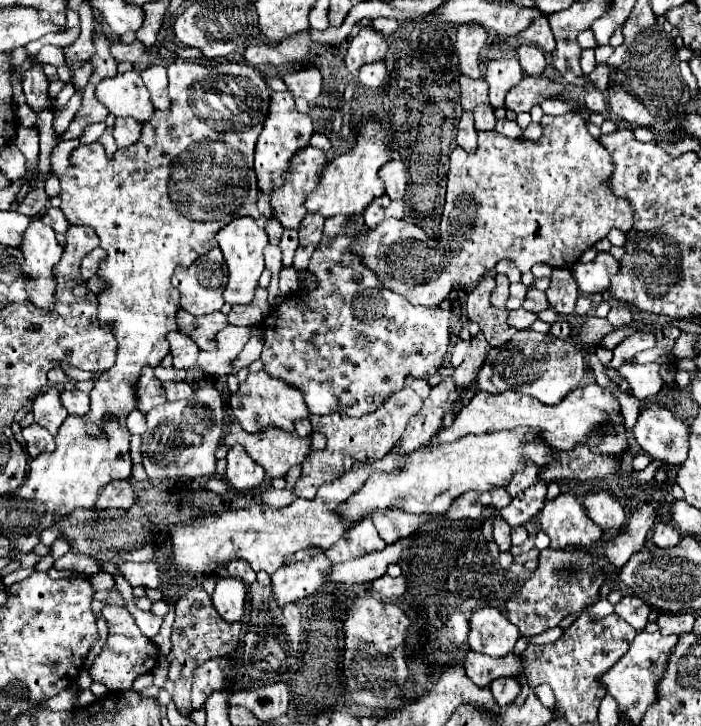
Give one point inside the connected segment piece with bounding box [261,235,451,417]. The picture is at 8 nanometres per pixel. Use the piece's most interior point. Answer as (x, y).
(348, 344)

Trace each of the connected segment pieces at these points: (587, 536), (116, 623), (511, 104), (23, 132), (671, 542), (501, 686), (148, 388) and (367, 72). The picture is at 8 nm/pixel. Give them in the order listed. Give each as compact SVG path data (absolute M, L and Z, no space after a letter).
M561 493L549 501L539 517L541 531L551 537L551 549L567 545L591 547L603 535L603 531L585 515L579 499L571 493Z
M107 605L103 609L103 617L107 619L109 625L109 637L101 649L101 655L95 657L93 667L91 667L91 677L93 681L103 683L109 691L123 691L123 689L131 689L133 681L145 673L151 673L157 667L157 659L159 659L159 651L153 645L151 639L147 639L133 615L125 609L125 607L115 607L115 605Z
M525 75L521 83L513 87L513 91L509 91L505 103L507 103L507 109L515 113L523 113L523 111L531 111L531 107L535 105L541 105L545 99L561 97L561 91L563 91L563 85L547 77Z
M19 125L13 143L25 155L27 167L35 167L37 169L37 157L39 157L39 131L37 131L37 127Z
M655 523L655 529L653 529L653 543L661 549L671 549L671 547L677 547L677 543L681 541L679 537L679 531L669 525L669 523Z
M509 677L509 679L495 679L489 689L493 691L493 697L497 701L499 707L505 707L505 705L511 705L513 699L521 693L523 685L521 685L521 679L517 677Z
M145 367L137 383L137 409L141 413L149 413L153 407L163 405L165 401L165 389L161 381L153 375L151 367Z
M377 61L377 63L369 63L369 65L363 65L361 71L359 71L359 81L365 85L365 87L379 87L383 83L387 75L387 69L385 69L385 63L383 61Z

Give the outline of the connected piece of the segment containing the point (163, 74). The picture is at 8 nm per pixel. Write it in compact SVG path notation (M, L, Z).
M151 65L141 71L141 79L147 85L151 93L151 101L157 109L167 109L169 107L169 97L167 97L167 69L163 65Z

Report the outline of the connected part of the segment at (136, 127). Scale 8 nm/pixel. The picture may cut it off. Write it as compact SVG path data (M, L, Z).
M117 117L115 119L115 129L113 129L113 137L115 137L115 143L119 149L125 149L129 145L133 145L137 139L139 139L139 133L141 133L141 123L135 121L135 119L123 119L123 117Z

